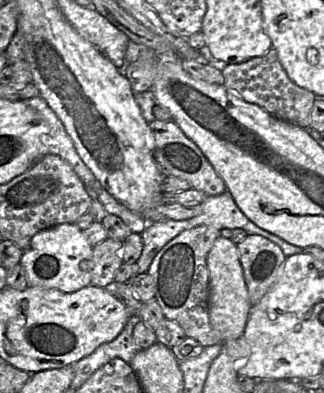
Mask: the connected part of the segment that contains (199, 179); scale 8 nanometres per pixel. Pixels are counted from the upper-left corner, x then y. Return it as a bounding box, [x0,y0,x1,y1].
[149,119,227,196]

